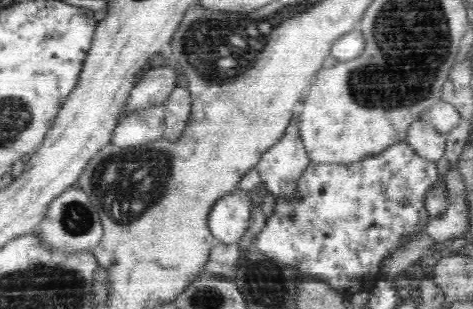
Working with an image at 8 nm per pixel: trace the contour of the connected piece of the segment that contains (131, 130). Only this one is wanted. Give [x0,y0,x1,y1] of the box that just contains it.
[110,105,165,148]

